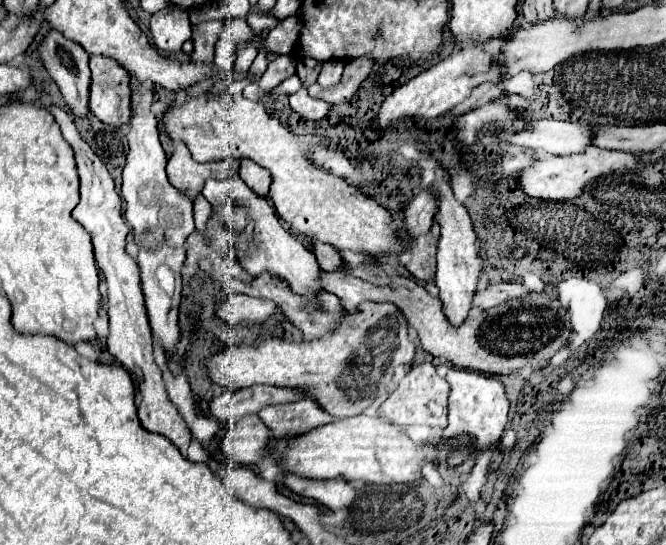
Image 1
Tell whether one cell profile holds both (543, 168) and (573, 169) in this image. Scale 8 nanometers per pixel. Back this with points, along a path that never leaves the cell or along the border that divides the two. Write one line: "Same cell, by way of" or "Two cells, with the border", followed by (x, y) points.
Same cell, by way of (558, 168)

